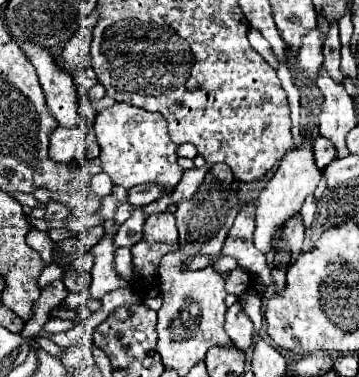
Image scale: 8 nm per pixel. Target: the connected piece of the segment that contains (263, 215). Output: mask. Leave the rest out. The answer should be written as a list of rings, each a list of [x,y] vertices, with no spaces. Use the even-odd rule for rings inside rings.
[[[305,136],[303,142],[297,148],[293,148],[287,156],[283,156],[283,160],[279,164],[279,170],[273,174],[271,180],[265,182],[263,190],[259,192],[255,248],[261,250],[263,254],[271,248],[271,242],[273,242],[277,230],[281,230],[285,220],[289,220],[293,214],[297,214],[301,210],[307,194],[311,194],[321,180],[321,170],[315,166],[311,142],[313,142],[313,136]]]

